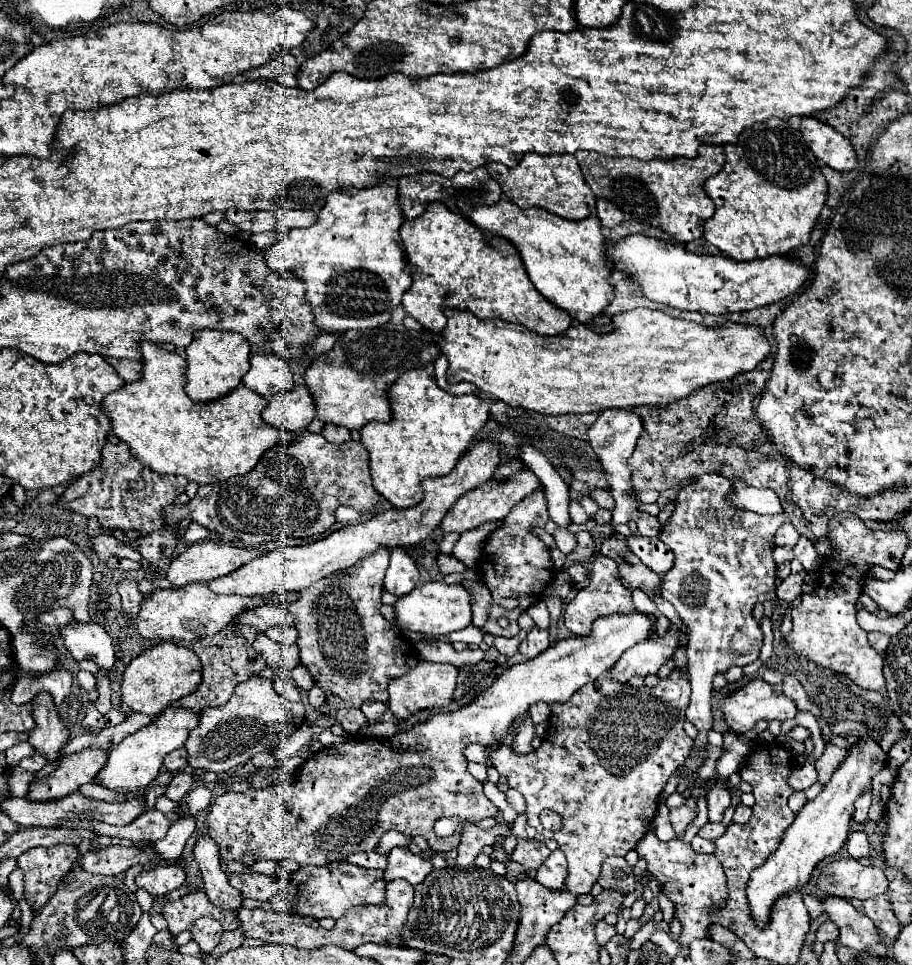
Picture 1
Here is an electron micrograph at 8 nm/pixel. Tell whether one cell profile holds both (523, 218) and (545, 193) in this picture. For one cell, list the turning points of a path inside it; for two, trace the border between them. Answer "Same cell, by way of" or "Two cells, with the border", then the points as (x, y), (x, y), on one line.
Two cells, with the border (503, 197), (509, 199), (511, 203), (515, 203), (521, 209), (538, 207), (546, 209), (549, 213), (554, 213), (563, 219), (574, 221)

